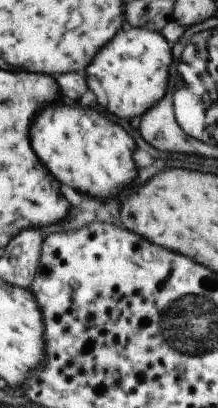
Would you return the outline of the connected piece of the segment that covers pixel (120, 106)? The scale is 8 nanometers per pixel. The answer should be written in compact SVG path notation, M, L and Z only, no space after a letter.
M126 22L115 36L93 56L85 68L85 80L93 90L95 100L104 113L130 120L143 116L165 94L169 66L171 66L170 43L158 32L145 28L131 28Z

